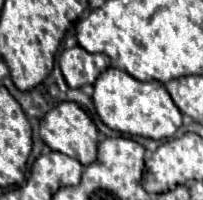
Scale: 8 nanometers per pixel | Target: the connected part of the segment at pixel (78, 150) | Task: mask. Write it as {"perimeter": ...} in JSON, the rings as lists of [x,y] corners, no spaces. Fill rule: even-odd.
{"perimeter":[[[76,102],[54,106],[40,122],[40,136],[52,150],[68,154],[84,166],[96,162],[98,128]]]}

